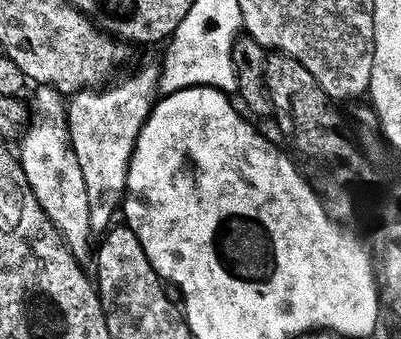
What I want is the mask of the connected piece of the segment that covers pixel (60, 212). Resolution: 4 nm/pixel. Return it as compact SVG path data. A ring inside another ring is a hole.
M38 86L33 90L35 91L34 101L29 101L28 104L29 111L32 113L30 125L21 133L20 139L17 141L19 144L18 148L16 147L16 155L24 170L24 178L28 182L28 186L32 186L32 194L36 194L36 202L40 202L44 214L48 214L52 226L56 226L56 230L70 247L72 255L82 262L85 261L85 256L89 252L91 255L90 239L92 239L92 233L88 218L88 190L84 190L84 174L80 174L80 162L76 162L76 154L74 149L70 147L70 127L66 125L68 104L63 93L54 88Z

